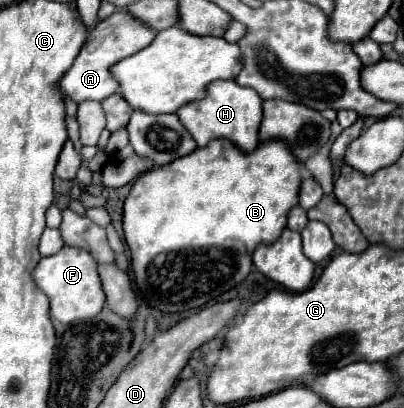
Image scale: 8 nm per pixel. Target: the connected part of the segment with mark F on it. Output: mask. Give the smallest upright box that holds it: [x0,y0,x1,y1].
[32,246,106,324]

